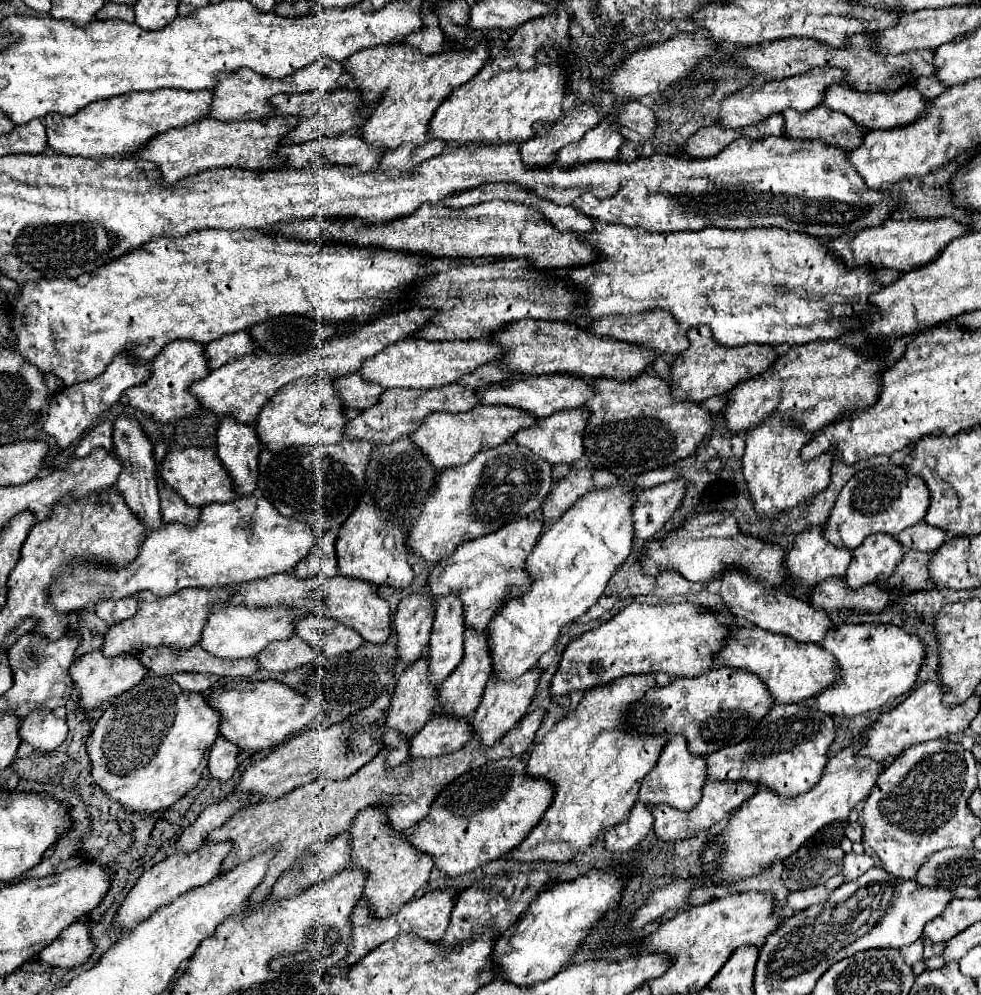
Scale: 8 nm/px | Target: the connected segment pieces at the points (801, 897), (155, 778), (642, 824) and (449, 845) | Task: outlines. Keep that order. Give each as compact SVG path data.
M823 885L807 889L807 891L797 891L797 893L789 893L787 895L787 907L791 907L793 911L803 911L815 903L825 901L825 897L829 897L829 893L825 891Z
M145 677L139 685L125 691L111 707L103 711L93 733L89 735L87 753L91 759L91 777L95 785L99 785L127 813L153 815L175 805L187 791L197 785L207 767L209 747L217 737L219 713L211 709L201 695L181 691L171 677Z
M637 801L629 813L629 819L605 833L605 849L609 851L609 855L633 851L651 831L651 825L653 825L651 807Z
M511 757L487 763L449 783L431 803L429 815L407 835L411 847L433 857L435 867L447 877L457 877L483 867L515 849L545 813L553 787L525 775L525 759Z

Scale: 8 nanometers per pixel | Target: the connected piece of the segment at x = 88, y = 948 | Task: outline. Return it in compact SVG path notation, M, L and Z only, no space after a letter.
M77 921L67 929L63 929L57 941L47 945L39 953L39 959L51 963L53 967L71 969L83 965L91 953L93 953L93 943L89 939L87 925L83 921Z

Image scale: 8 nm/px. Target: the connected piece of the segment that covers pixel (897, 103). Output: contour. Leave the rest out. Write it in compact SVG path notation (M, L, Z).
M839 83L839 85L831 85L829 89L825 89L825 97L823 97L825 107L833 109L833 111L841 111L847 117L851 117L859 127L863 129L893 129L893 127L901 127L907 123L913 123L927 105L927 99L913 87L903 87L897 89L893 93L859 93L849 89L849 85Z

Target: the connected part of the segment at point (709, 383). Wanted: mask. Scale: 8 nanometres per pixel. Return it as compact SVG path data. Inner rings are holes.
M693 327L687 333L689 349L683 351L671 365L671 395L677 401L703 403L709 397L725 395L739 381L761 375L773 361L775 351L771 345L741 345L741 347L723 347L713 343L709 327Z

